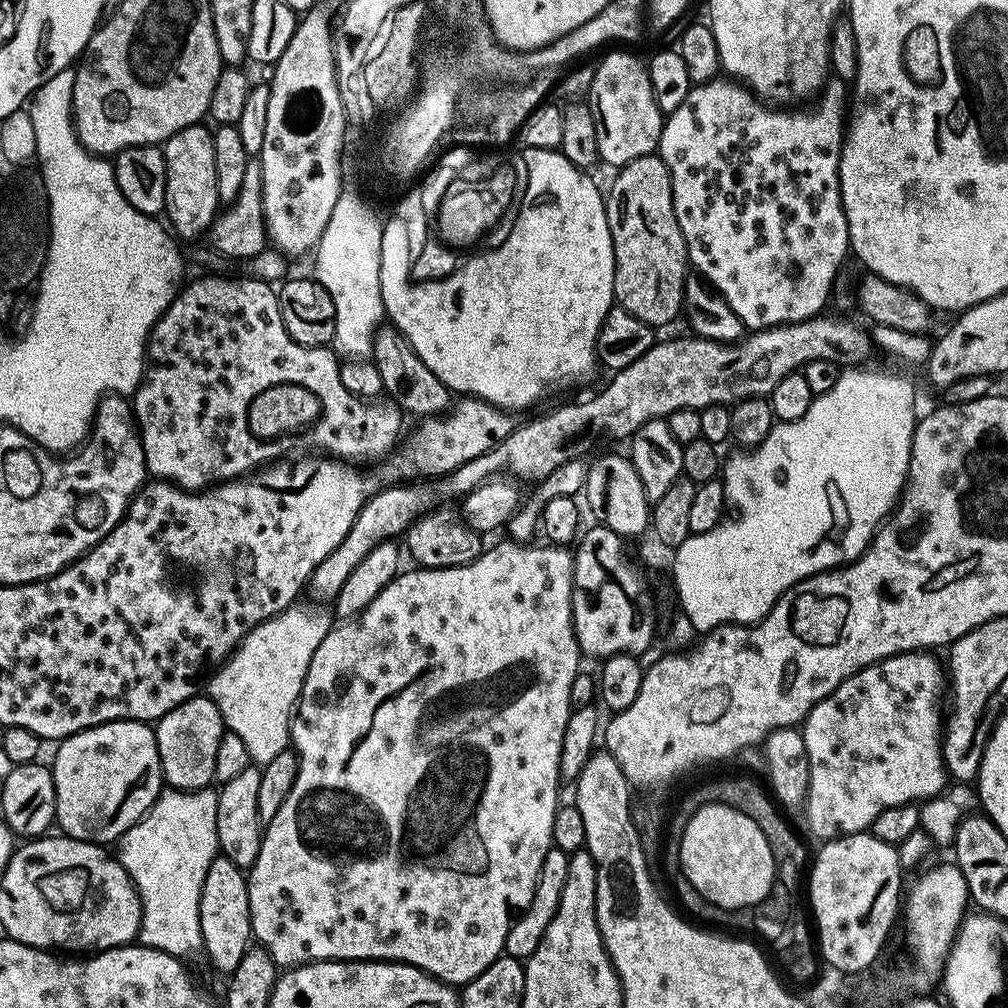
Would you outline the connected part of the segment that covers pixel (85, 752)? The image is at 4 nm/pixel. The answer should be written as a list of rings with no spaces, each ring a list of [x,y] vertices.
[[[115,720],[114,722],[106,722],[99,724],[93,728],[83,728],[81,732],[75,732],[73,736],[65,736],[63,740],[55,745],[56,757],[50,760],[52,777],[54,778],[54,790],[56,791],[56,819],[55,823],[60,824],[59,831],[65,836],[74,838],[75,840],[88,840],[91,844],[108,846],[119,841],[123,832],[130,830],[130,826],[134,826],[147,813],[150,805],[160,797],[162,791],[162,773],[160,770],[160,755],[158,754],[158,746],[156,745],[156,734],[151,723],[142,720]]]

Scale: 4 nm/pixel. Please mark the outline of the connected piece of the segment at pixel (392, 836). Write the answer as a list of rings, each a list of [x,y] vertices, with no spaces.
[[[504,538],[504,541],[502,541],[502,542],[501,542],[501,544],[496,544],[496,545],[494,545],[494,546],[493,546],[493,548],[492,548],[492,545],[491,545],[491,547],[489,547],[489,548],[488,548],[488,549],[487,549],[487,550],[485,550],[485,551],[484,551],[484,552],[483,552],[483,553],[482,553],[482,554],[481,554],[481,555],[480,555],[480,557],[479,557],[479,558],[477,558],[477,559],[476,559],[476,560],[475,560],[475,561],[474,561],[474,563],[473,563],[473,564],[467,564],[467,565],[466,565],[466,566],[454,566],[454,567],[453,567],[453,568],[421,568],[421,567],[417,567],[417,568],[416,568],[416,569],[415,569],[415,571],[416,571],[416,572],[407,572],[407,570],[404,570],[404,571],[401,571],[401,572],[400,572],[400,573],[399,573],[399,574],[397,574],[397,576],[396,576],[396,577],[395,577],[395,578],[393,578],[393,580],[392,580],[392,581],[390,581],[390,582],[389,582],[389,584],[388,584],[388,585],[387,585],[387,586],[385,586],[385,587],[384,587],[384,588],[383,588],[383,590],[381,590],[381,592],[380,592],[380,593],[379,593],[379,594],[378,594],[378,598],[374,598],[374,602],[370,602],[370,606],[366,606],[366,607],[365,607],[365,608],[364,608],[364,610],[363,610],[363,612],[361,612],[361,613],[360,613],[360,615],[359,615],[359,616],[357,616],[357,617],[355,617],[355,618],[348,618],[348,619],[345,619],[345,620],[344,620],[344,621],[343,621],[343,622],[340,622],[340,623],[337,623],[337,624],[336,624],[336,625],[335,625],[335,626],[333,626],[333,628],[331,628],[331,629],[330,629],[330,630],[329,630],[329,632],[328,632],[328,633],[327,633],[327,634],[326,634],[326,638],[322,638],[322,642],[321,642],[321,643],[320,643],[320,645],[319,645],[319,646],[318,646],[318,650],[314,650],[314,658],[310,658],[310,666],[309,666],[309,667],[308,667],[308,669],[307,669],[307,670],[306,670],[306,678],[305,678],[305,679],[304,679],[304,681],[303,681],[303,682],[302,682],[302,690],[301,690],[301,691],[300,691],[300,698],[299,698],[299,700],[297,700],[297,701],[296,701],[296,707],[295,707],[295,709],[294,709],[294,715],[293,715],[293,718],[292,718],[292,722],[291,722],[291,725],[290,725],[290,744],[291,744],[291,747],[292,747],[292,748],[293,748],[293,749],[294,749],[294,751],[295,751],[295,753],[296,753],[296,755],[297,755],[297,757],[298,757],[298,759],[299,759],[299,761],[300,761],[300,765],[299,765],[299,766],[298,766],[298,774],[297,774],[297,775],[296,775],[296,777],[295,777],[295,778],[294,778],[294,786],[293,786],[293,787],[292,787],[292,789],[291,789],[291,790],[290,790],[290,794],[286,794],[286,802],[282,802],[282,810],[278,810],[278,814],[274,814],[274,818],[273,818],[273,819],[272,819],[272,821],[270,821],[270,823],[268,823],[268,825],[266,825],[266,827],[265,827],[265,828],[264,828],[264,829],[263,829],[263,832],[262,832],[262,839],[261,839],[261,841],[260,841],[260,849],[259,849],[259,850],[258,850],[258,858],[257,858],[257,859],[256,859],[256,860],[255,860],[255,862],[253,862],[253,863],[252,863],[252,866],[251,866],[251,868],[249,868],[249,869],[247,869],[247,872],[246,872],[246,875],[247,875],[247,878],[248,878],[248,893],[249,893],[249,894],[250,894],[250,918],[251,918],[251,919],[252,919],[252,934],[253,934],[253,937],[254,937],[254,940],[255,940],[255,943],[256,943],[256,944],[257,944],[257,945],[259,945],[259,947],[262,947],[262,948],[264,948],[264,949],[265,949],[265,950],[266,950],[266,951],[267,951],[267,952],[268,952],[268,953],[269,953],[269,954],[270,954],[270,958],[271,958],[271,959],[272,959],[272,961],[274,961],[274,963],[275,963],[275,964],[276,964],[276,965],[277,965],[277,966],[279,966],[279,967],[280,967],[280,968],[281,968],[281,969],[284,969],[284,970],[287,970],[287,969],[289,969],[289,968],[298,968],[298,967],[300,967],[300,965],[301,965],[301,964],[310,964],[310,963],[313,963],[313,962],[315,962],[315,961],[318,961],[318,960],[375,960],[375,961],[377,961],[377,962],[403,962],[403,963],[405,963],[405,964],[411,964],[411,965],[412,965],[412,967],[414,967],[414,968],[420,968],[420,969],[422,969],[422,971],[424,971],[424,972],[426,972],[426,973],[428,973],[428,975],[430,975],[430,976],[434,976],[434,977],[436,977],[436,979],[438,979],[438,980],[443,980],[443,981],[444,981],[444,983],[446,983],[446,984],[451,984],[451,985],[453,985],[453,986],[463,986],[463,985],[466,985],[466,984],[468,984],[468,983],[469,983],[469,982],[470,982],[470,981],[472,981],[472,980],[473,980],[473,979],[474,979],[474,978],[478,978],[478,974],[482,974],[482,973],[483,973],[483,972],[484,972],[484,971],[486,971],[486,969],[488,969],[488,968],[489,968],[489,967],[490,967],[490,965],[491,965],[491,964],[493,964],[493,962],[495,962],[495,961],[496,961],[496,960],[498,960],[498,959],[500,959],[500,957],[501,957],[501,955],[502,955],[502,953],[503,953],[503,952],[504,952],[504,943],[505,943],[505,942],[506,942],[506,934],[507,934],[507,933],[508,933],[508,928],[509,928],[509,926],[511,926],[511,924],[512,924],[512,921],[513,921],[513,919],[514,919],[514,911],[513,911],[513,912],[512,912],[512,908],[516,908],[516,909],[515,909],[515,910],[523,910],[523,909],[525,909],[525,908],[528,908],[528,907],[529,907],[529,906],[530,906],[530,898],[534,898],[534,890],[535,890],[535,889],[536,889],[536,883],[537,883],[537,882],[538,882],[538,874],[539,874],[539,873],[540,873],[540,871],[541,871],[541,870],[542,870],[542,858],[546,858],[546,854],[547,854],[547,853],[548,853],[548,852],[549,852],[549,851],[550,851],[550,849],[552,849],[552,848],[553,848],[553,847],[554,847],[554,845],[553,845],[553,843],[552,843],[552,831],[553,831],[553,830],[554,830],[554,820],[555,820],[555,814],[556,814],[556,812],[557,812],[557,809],[558,809],[558,808],[560,808],[560,806],[561,806],[561,804],[562,804],[562,799],[560,799],[560,787],[562,787],[562,781],[561,781],[561,779],[560,779],[560,759],[561,759],[561,758],[562,758],[562,738],[563,738],[563,737],[564,737],[564,735],[565,735],[565,734],[566,734],[566,722],[567,722],[567,721],[568,721],[568,713],[569,713],[569,712],[571,712],[571,711],[573,711],[573,707],[572,707],[572,699],[571,699],[571,698],[570,698],[570,686],[574,686],[574,678],[575,678],[575,677],[576,677],[576,674],[577,674],[577,672],[579,672],[579,671],[581,671],[581,668],[582,668],[582,664],[580,664],[580,660],[581,660],[581,661],[582,661],[582,653],[581,653],[581,650],[580,650],[580,647],[579,647],[579,646],[578,646],[578,642],[577,642],[577,641],[576,641],[576,631],[575,631],[575,630],[573,630],[573,629],[572,629],[572,571],[573,571],[573,570],[574,570],[574,568],[575,568],[575,566],[576,566],[576,562],[575,562],[575,559],[574,559],[574,556],[573,556],[573,553],[572,553],[572,552],[571,552],[571,551],[569,551],[569,549],[568,549],[568,548],[567,548],[567,547],[564,547],[564,546],[557,546],[557,545],[555,545],[555,544],[549,544],[549,543],[545,543],[545,544],[544,544],[544,545],[543,545],[543,547],[544,547],[544,548],[539,548],[539,546],[538,546],[538,545],[536,545],[536,542],[521,542],[521,541],[519,541],[519,540],[514,540],[514,539],[511,539],[511,538]]]

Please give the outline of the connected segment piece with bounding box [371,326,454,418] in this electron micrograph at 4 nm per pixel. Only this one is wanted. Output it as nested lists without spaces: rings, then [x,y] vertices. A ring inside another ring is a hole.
[[[381,326],[377,330],[372,343],[371,359],[376,365],[378,374],[382,374],[382,386],[387,399],[399,406],[401,413],[408,415],[409,412],[410,415],[416,416],[415,418],[439,416],[447,412],[453,403],[453,393],[437,378],[434,370],[430,370],[430,366],[426,366],[426,362],[418,358],[410,342],[397,328]]]

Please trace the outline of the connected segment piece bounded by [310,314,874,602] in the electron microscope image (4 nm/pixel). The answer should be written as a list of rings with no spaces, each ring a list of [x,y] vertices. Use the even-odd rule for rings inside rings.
[[[829,314],[813,316],[811,320],[803,320],[797,324],[779,324],[777,328],[766,328],[753,331],[745,335],[744,339],[735,344],[719,344],[713,340],[702,340],[691,338],[692,340],[664,340],[653,344],[638,362],[626,366],[621,372],[615,373],[612,381],[601,390],[597,396],[592,396],[589,400],[584,400],[581,404],[560,404],[553,412],[548,412],[545,416],[536,416],[533,420],[517,423],[516,429],[512,431],[501,442],[497,448],[491,448],[486,454],[458,466],[454,471],[448,472],[439,478],[429,479],[427,482],[412,482],[407,488],[400,484],[397,488],[384,488],[372,493],[368,501],[362,506],[354,526],[350,526],[350,534],[342,538],[340,545],[327,557],[318,567],[312,571],[310,581],[310,592],[312,588],[313,601],[332,602],[335,601],[338,590],[342,590],[342,582],[350,578],[350,570],[374,550],[374,546],[391,541],[393,538],[400,538],[407,533],[408,529],[420,519],[421,516],[433,511],[436,504],[445,496],[448,500],[459,501],[468,496],[478,486],[482,486],[487,480],[499,477],[509,468],[511,475],[519,481],[532,480],[539,482],[554,470],[562,466],[563,463],[570,462],[583,457],[588,447],[595,440],[600,440],[604,435],[613,436],[616,440],[627,441],[641,426],[648,420],[658,420],[666,418],[674,410],[683,408],[695,408],[697,410],[715,404],[736,405],[742,400],[752,397],[771,397],[774,386],[786,378],[786,374],[803,369],[805,364],[815,360],[831,360],[837,356],[845,365],[860,366],[871,352],[874,352],[874,340],[868,336],[856,324],[851,324],[848,320],[835,320]]]

